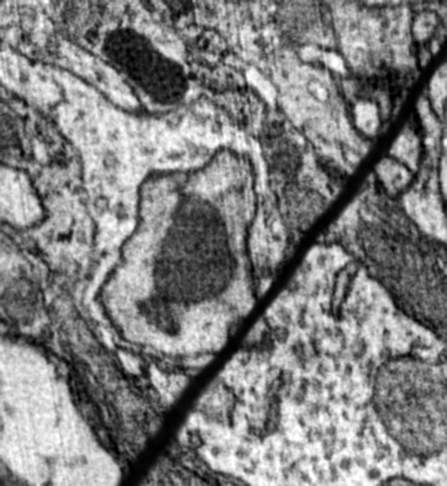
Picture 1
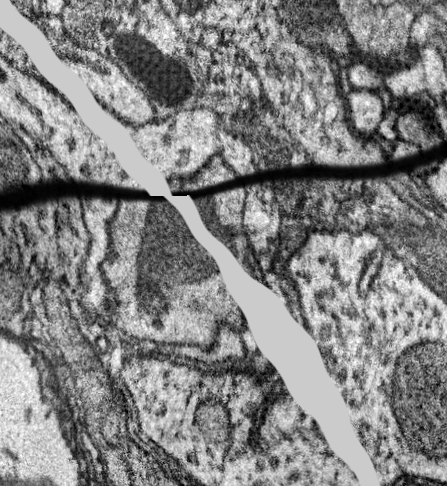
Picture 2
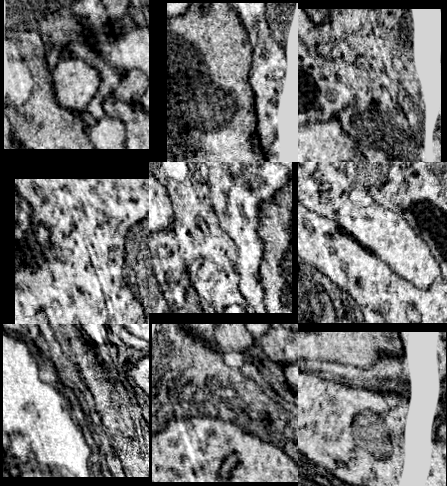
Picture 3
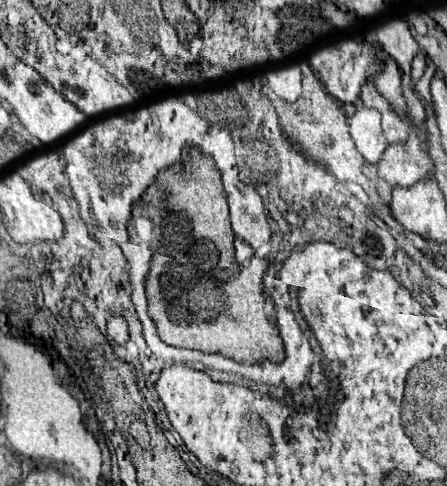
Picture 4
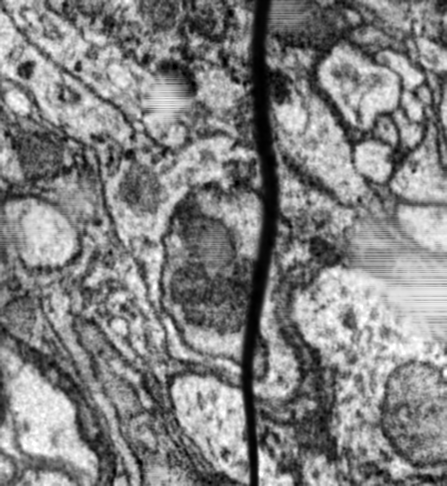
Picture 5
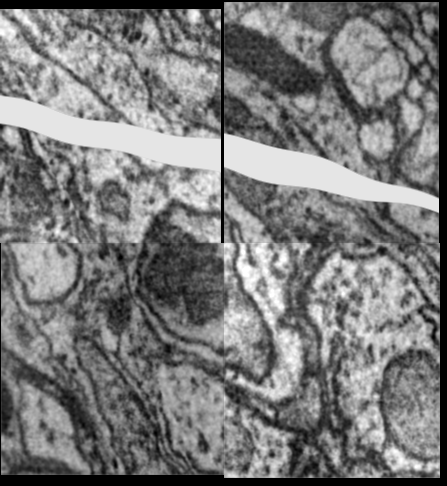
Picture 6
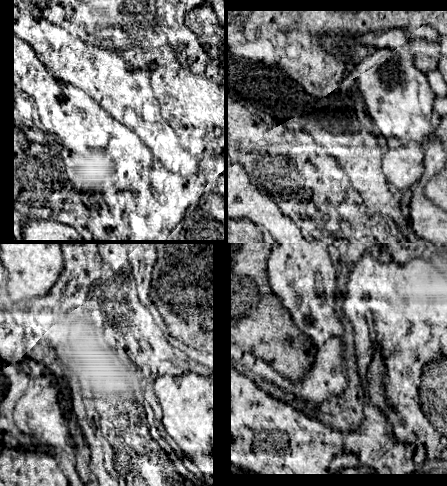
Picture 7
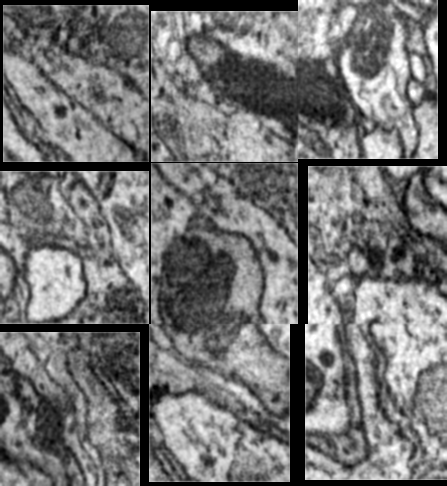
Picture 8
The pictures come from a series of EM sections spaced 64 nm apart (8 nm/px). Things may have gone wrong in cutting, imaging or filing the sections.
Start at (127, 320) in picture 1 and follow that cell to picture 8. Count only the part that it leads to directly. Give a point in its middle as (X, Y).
(213, 283)

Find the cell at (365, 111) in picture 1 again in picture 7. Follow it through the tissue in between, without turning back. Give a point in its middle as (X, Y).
(398, 96)

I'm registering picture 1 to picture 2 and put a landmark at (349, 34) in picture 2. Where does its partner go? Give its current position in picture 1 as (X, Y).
(350, 38)

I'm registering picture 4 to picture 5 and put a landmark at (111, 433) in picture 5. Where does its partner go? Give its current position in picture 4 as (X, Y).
(109, 430)

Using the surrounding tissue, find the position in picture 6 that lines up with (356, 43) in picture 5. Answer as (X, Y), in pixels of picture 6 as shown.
(362, 21)

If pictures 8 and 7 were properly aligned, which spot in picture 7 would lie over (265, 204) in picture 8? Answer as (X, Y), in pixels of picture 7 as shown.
(272, 197)

